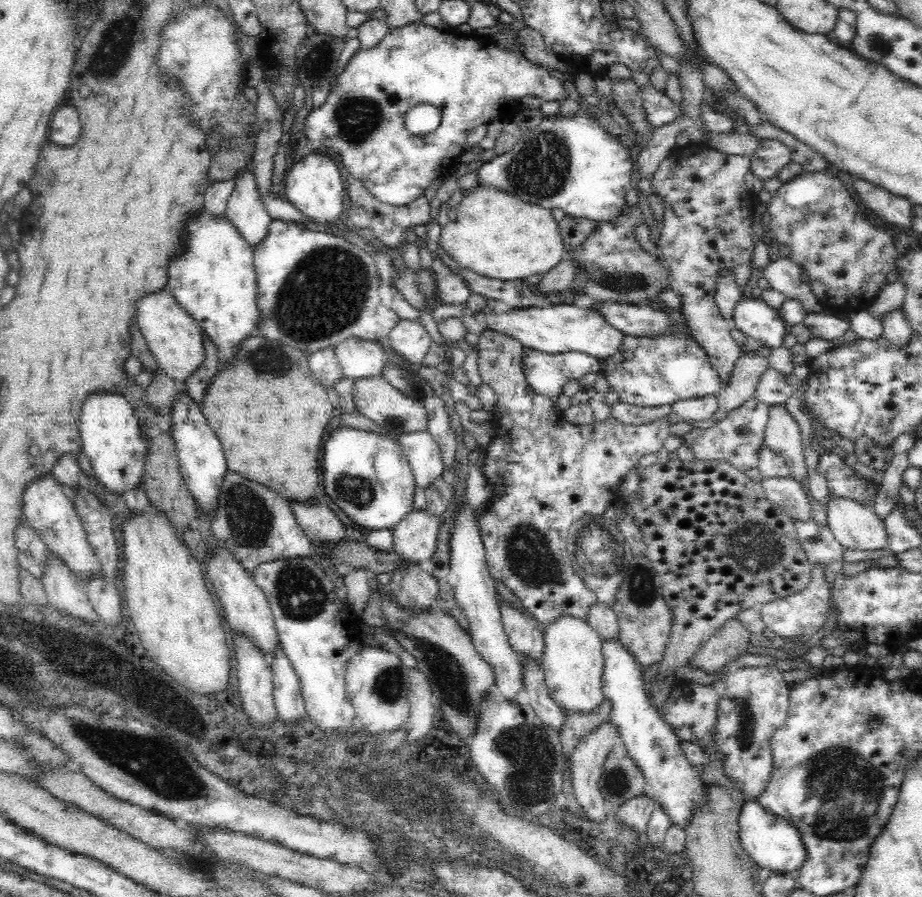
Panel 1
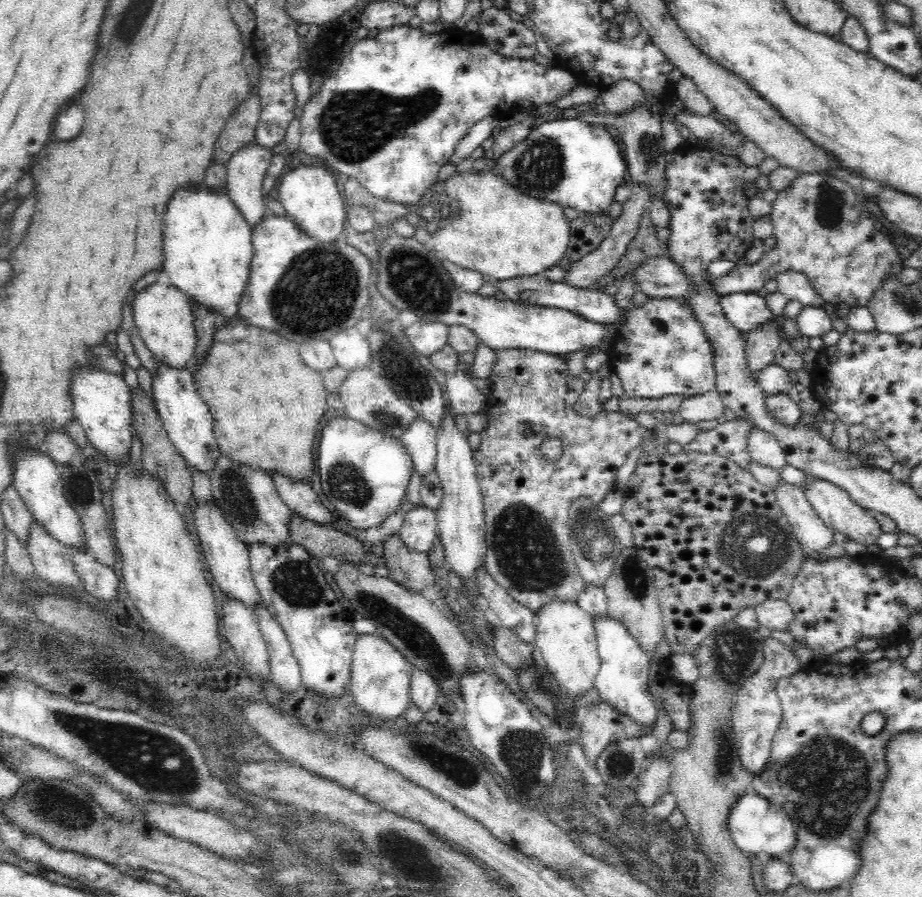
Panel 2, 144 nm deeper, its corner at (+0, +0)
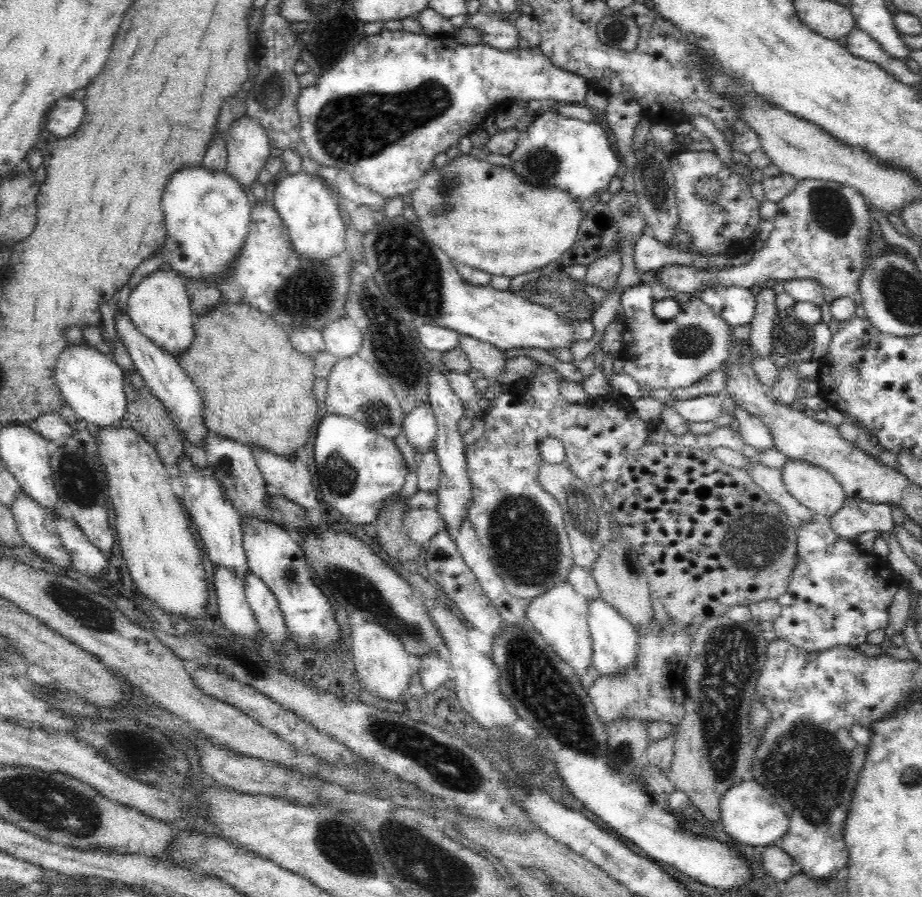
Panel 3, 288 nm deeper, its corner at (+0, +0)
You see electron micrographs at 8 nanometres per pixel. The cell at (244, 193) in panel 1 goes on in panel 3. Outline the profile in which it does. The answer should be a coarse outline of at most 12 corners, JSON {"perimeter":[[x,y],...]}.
{"perimeter":[[246,114],[232,122],[226,146],[230,174],[250,204],[250,188],[270,158],[264,128]]}

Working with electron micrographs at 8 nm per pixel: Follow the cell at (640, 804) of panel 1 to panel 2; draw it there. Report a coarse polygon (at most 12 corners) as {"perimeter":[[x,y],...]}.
{"perimeter":[[654,760],[632,784],[638,806],[670,792],[674,766]]}

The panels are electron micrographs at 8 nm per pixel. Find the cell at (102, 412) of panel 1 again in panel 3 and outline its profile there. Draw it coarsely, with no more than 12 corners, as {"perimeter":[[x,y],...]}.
{"perimeter":[[88,344],[58,356],[56,384],[78,420],[118,428],[126,372]]}

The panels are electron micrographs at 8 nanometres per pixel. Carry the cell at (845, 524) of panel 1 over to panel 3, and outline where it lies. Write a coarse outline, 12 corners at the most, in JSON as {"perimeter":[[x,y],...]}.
{"perimeter":[[786,460],[786,492],[814,514],[832,518],[844,488],[814,464]]}

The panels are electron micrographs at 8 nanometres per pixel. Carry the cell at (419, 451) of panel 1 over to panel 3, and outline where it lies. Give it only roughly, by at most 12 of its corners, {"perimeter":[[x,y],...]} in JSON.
{"perimeter":[[430,402],[404,418],[404,436],[418,456],[436,444],[438,420]]}

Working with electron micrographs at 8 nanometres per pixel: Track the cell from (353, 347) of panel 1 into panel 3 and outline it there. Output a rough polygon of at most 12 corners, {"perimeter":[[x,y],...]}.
{"perimeter":[[346,316],[322,330],[326,350],[336,358],[358,354],[364,340]]}

